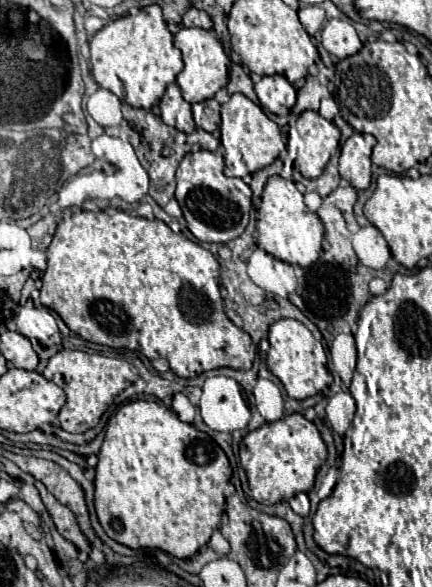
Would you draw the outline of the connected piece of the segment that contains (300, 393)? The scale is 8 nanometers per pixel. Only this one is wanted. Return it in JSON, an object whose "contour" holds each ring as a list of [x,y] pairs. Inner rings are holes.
{"contour":[[[280,319],[270,327],[268,333],[270,351],[267,351],[266,365],[268,369],[282,381],[290,399],[308,399],[316,393],[322,393],[332,385],[332,373],[328,371],[326,353],[320,341],[312,337],[312,333],[296,319]]]}

